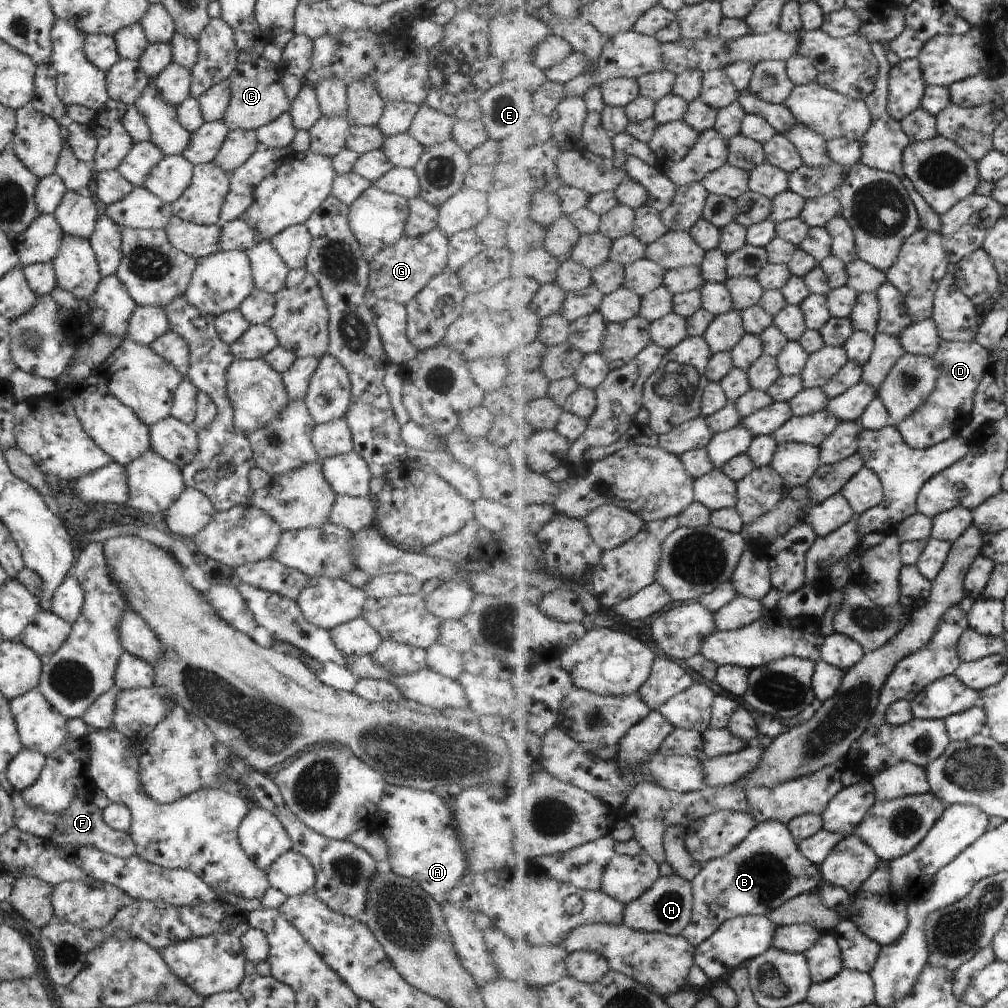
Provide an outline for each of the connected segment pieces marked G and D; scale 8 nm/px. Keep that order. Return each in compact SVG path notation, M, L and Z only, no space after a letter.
M436 228L416 238L402 237L392 246L379 250L369 262L369 288L377 300L396 301L406 306L434 277L447 269L450 243Z
M942 339L935 354L935 361L940 374L937 389L928 397L925 405L902 421L897 427L906 442L917 449L929 449L962 434L966 425L972 420L975 409L975 396L983 378L989 372L992 361L990 350L978 341L947 341Z

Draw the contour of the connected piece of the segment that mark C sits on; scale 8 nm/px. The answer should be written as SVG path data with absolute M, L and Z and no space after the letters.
M258 57L252 62L238 63L236 70L229 76L228 82L231 97L222 121L231 131L258 130L290 110L291 101L285 91L283 74L265 58Z

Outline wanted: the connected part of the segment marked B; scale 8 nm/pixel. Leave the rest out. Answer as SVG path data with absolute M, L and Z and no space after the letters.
M769 820L760 823L730 854L711 860L693 880L693 921L683 934L695 947L712 938L726 921L748 915L767 915L797 896L820 891L825 903L847 918L850 893L825 882L821 867L803 852L789 825Z

